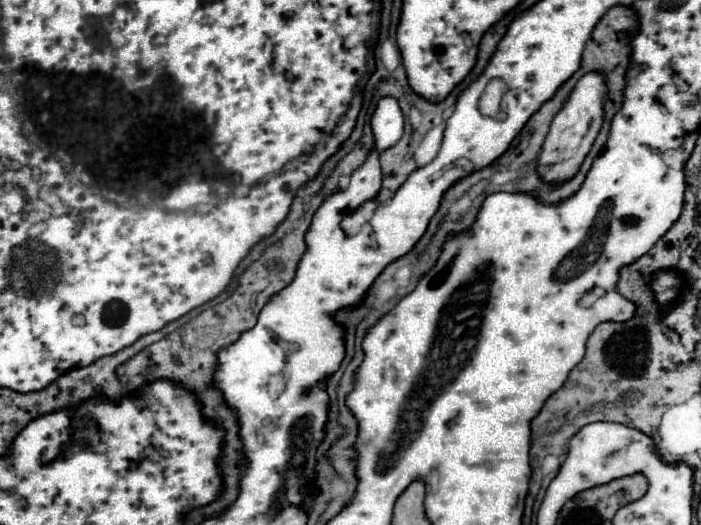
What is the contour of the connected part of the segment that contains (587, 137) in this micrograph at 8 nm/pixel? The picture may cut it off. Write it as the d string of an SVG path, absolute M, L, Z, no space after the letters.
M599 71L585 73L577 81L577 85L573 87L569 99L565 101L561 111L555 115L549 135L543 143L541 155L537 159L537 171L547 183L567 181L579 171L585 155L589 153L589 149L603 125L603 97L605 97L605 93L607 93L605 77Z

